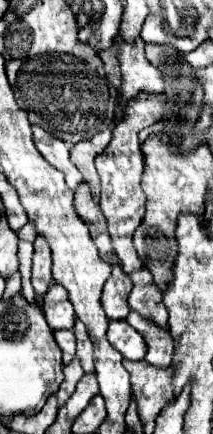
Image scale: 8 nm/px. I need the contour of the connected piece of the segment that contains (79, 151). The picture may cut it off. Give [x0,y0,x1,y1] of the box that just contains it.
[70,126,112,200]

